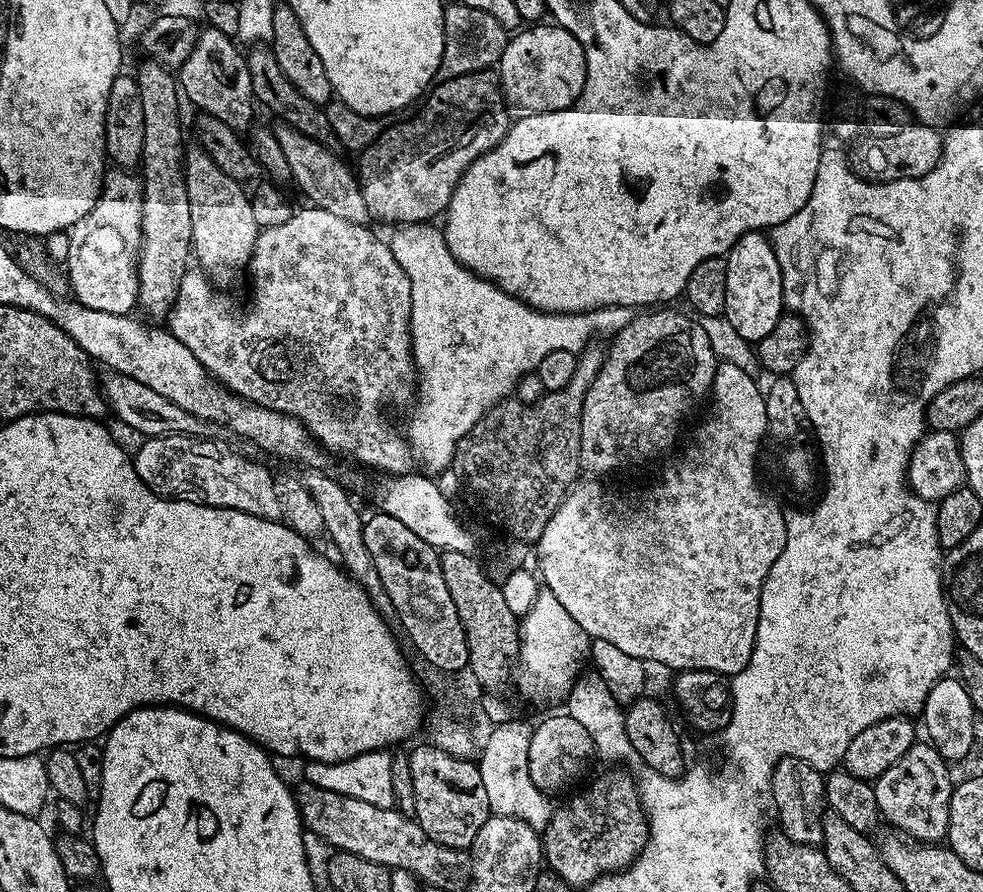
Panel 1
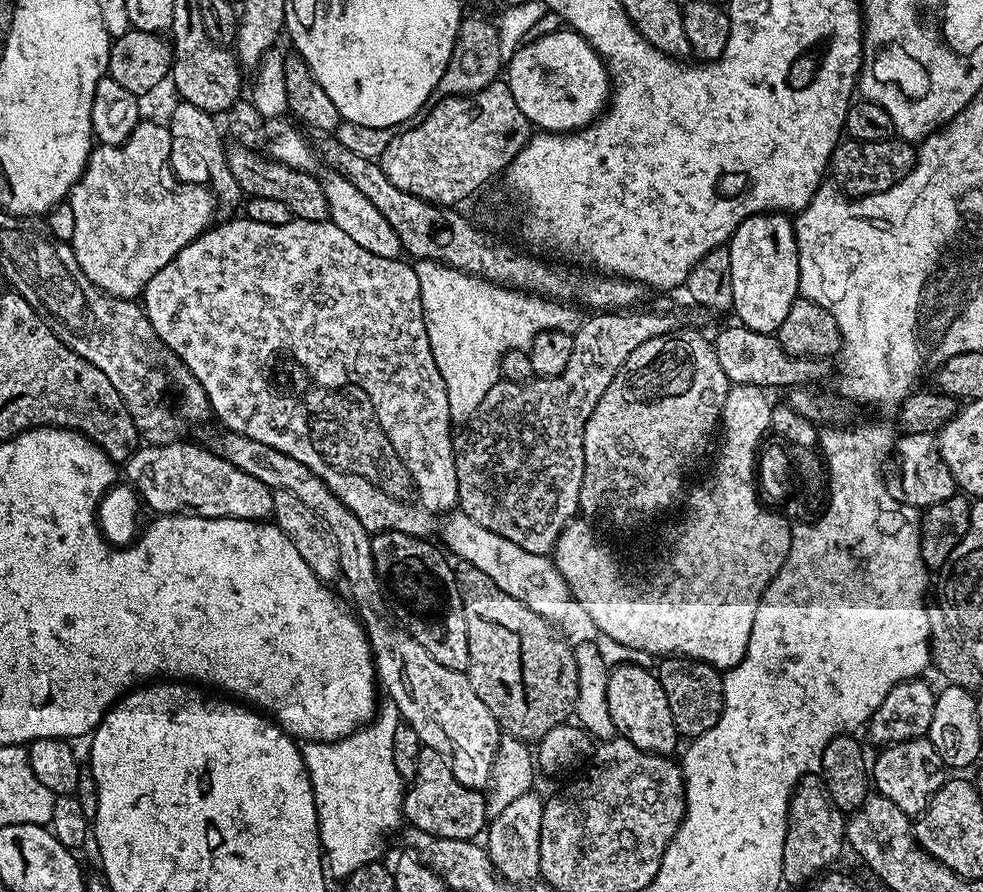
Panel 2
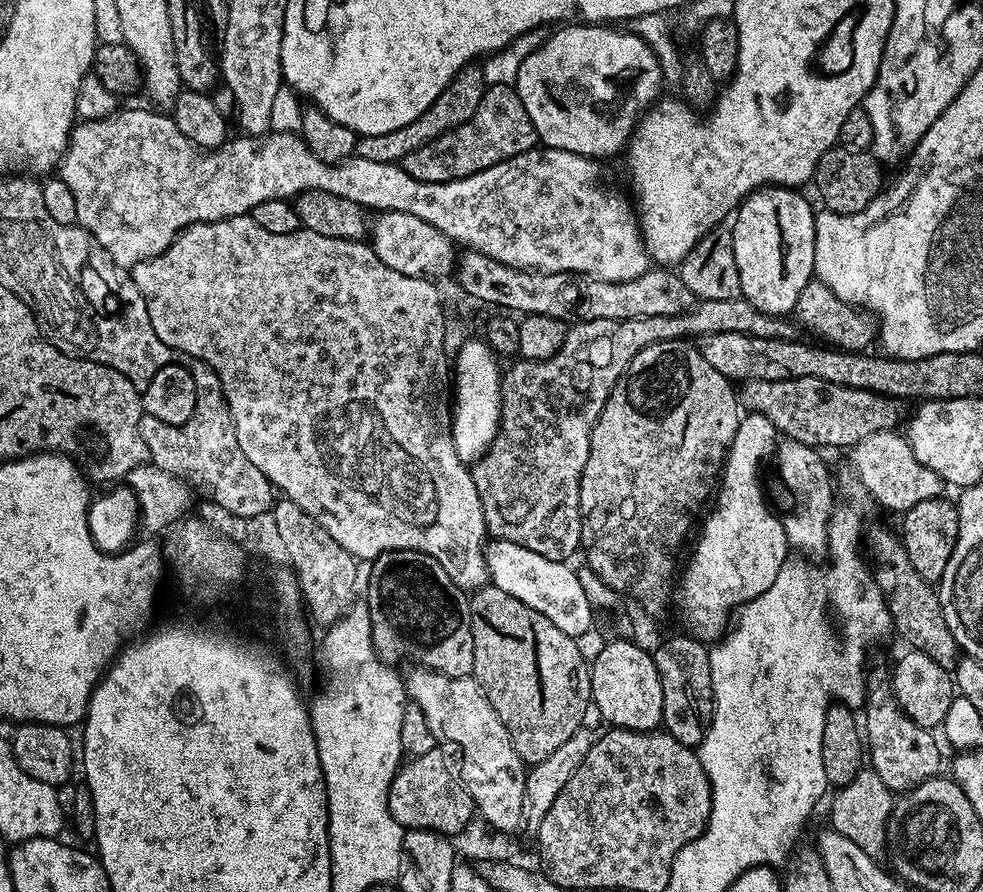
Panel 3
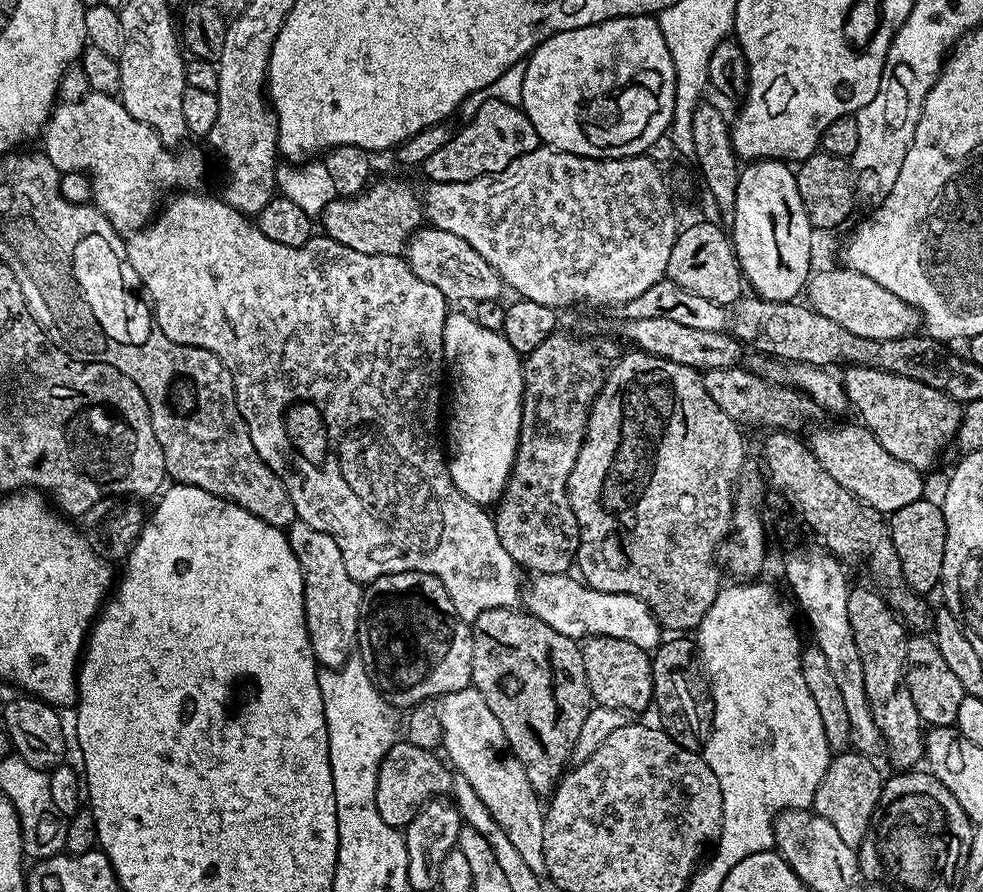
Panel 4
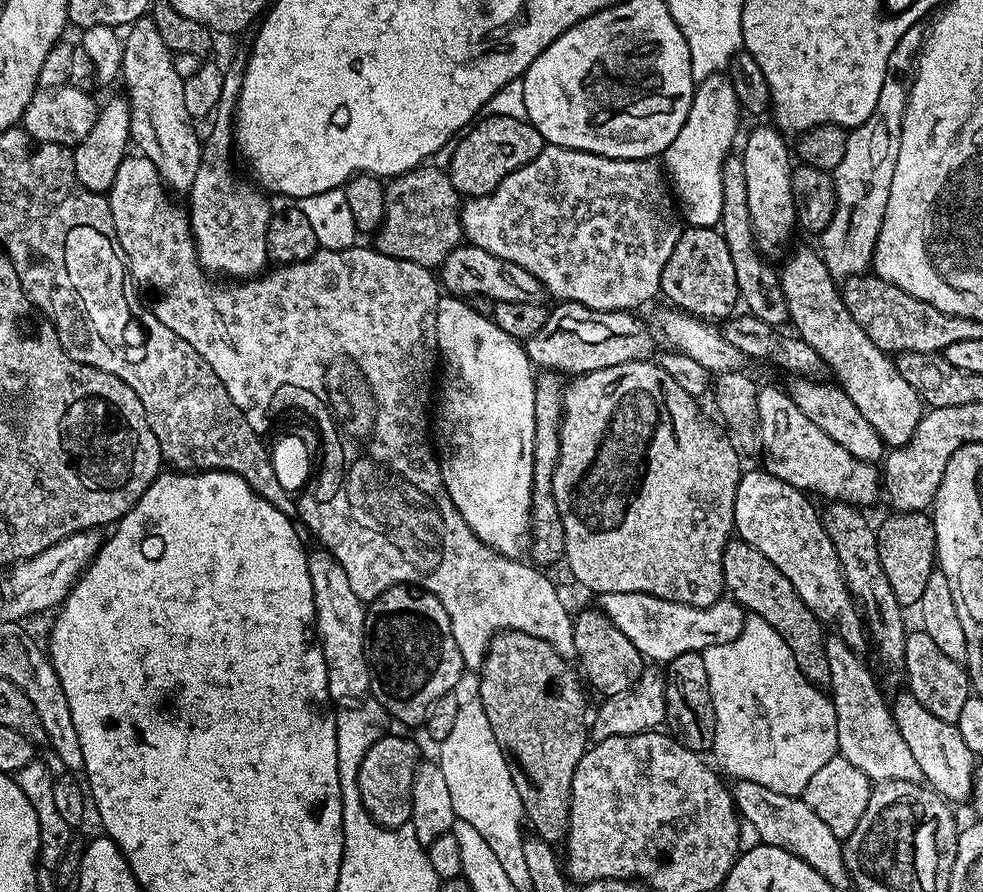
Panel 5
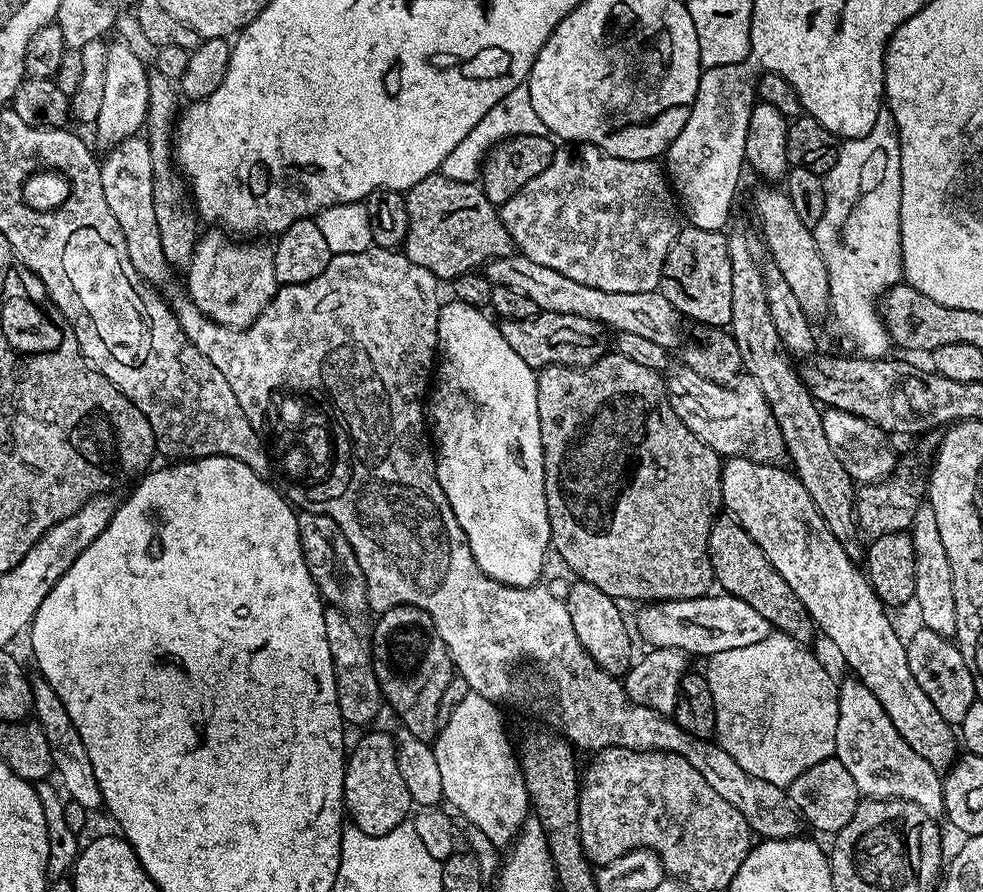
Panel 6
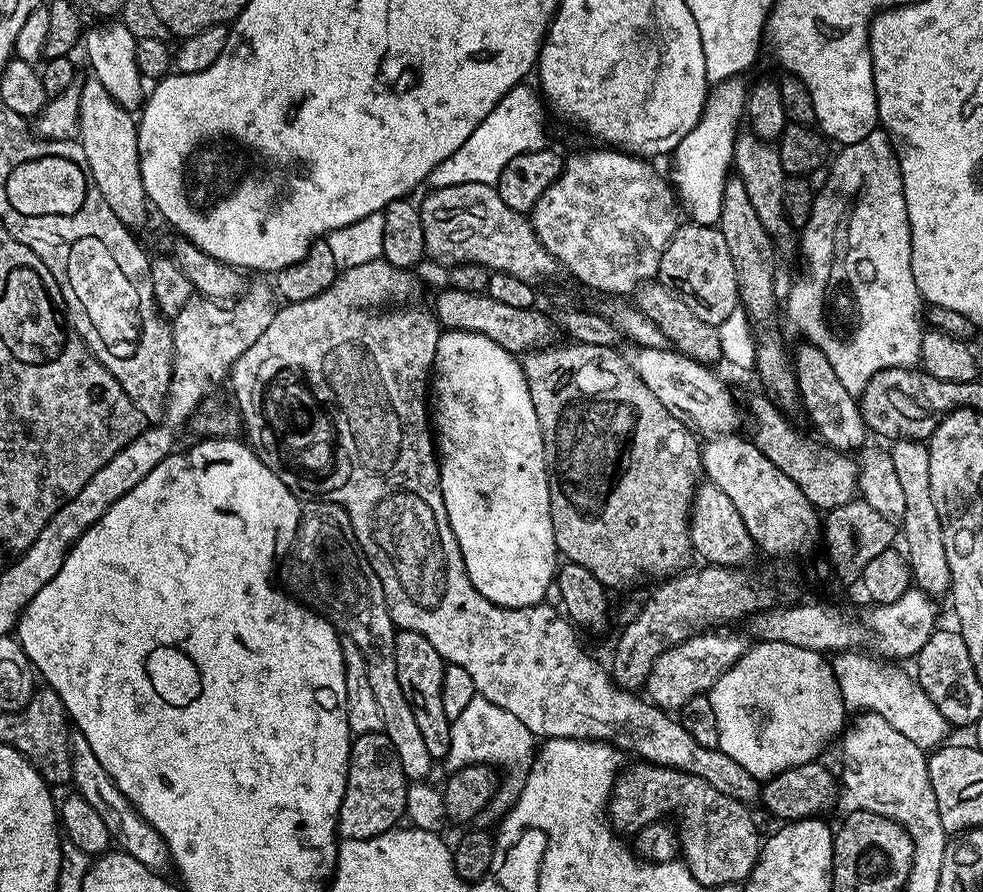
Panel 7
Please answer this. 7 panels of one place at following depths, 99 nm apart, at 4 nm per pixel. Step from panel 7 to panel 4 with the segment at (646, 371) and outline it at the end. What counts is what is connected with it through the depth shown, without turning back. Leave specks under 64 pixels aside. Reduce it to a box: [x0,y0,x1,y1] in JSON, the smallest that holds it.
[806,422,925,513]

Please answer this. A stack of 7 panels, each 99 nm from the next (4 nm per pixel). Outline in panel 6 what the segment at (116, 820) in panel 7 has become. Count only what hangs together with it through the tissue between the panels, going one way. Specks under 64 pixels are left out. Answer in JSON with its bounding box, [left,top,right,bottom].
[32,678,104,810]

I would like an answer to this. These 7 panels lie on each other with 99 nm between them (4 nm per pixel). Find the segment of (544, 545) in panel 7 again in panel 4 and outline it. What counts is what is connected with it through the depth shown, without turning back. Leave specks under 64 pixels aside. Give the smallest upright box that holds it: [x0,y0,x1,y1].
[444,310,524,506]

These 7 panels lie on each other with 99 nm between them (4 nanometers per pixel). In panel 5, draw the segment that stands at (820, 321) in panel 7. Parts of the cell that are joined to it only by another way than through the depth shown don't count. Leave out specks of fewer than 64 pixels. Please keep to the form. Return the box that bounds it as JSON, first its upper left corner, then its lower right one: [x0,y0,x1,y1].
[819,119,900,281]

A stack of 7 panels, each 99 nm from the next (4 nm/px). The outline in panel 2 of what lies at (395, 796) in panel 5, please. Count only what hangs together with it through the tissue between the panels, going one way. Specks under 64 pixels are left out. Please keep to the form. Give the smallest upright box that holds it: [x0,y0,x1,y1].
[404,747,490,840]

